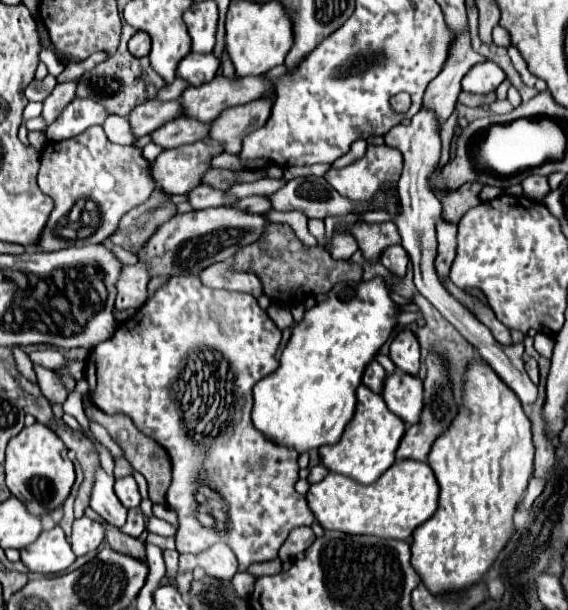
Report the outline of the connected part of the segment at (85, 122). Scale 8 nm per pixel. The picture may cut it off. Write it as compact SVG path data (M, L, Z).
M75 98L61 112L61 116L55 120L55 124L51 124L47 128L45 134L49 140L67 140L67 138L81 134L89 126L103 124L107 120L107 116L109 116L109 112L99 102L93 102L91 98Z

